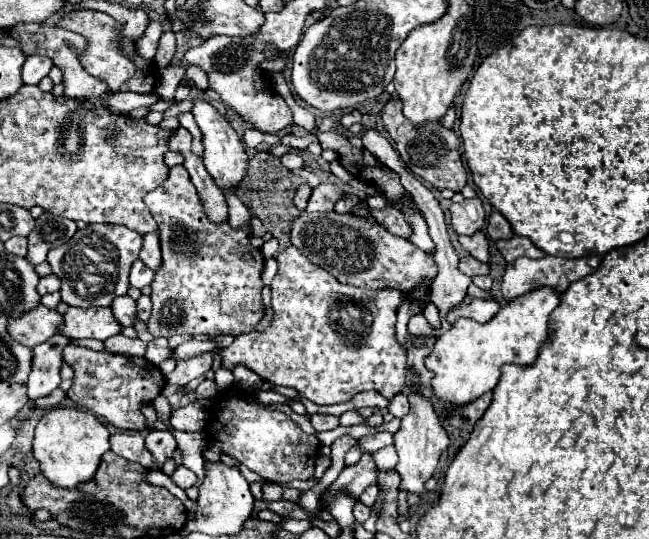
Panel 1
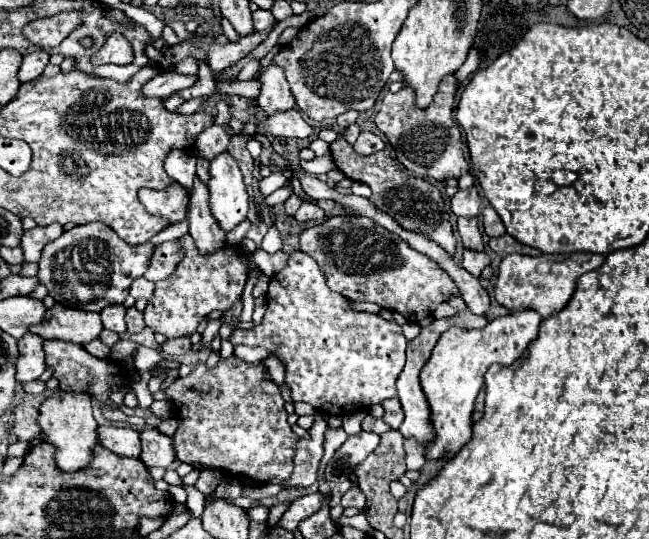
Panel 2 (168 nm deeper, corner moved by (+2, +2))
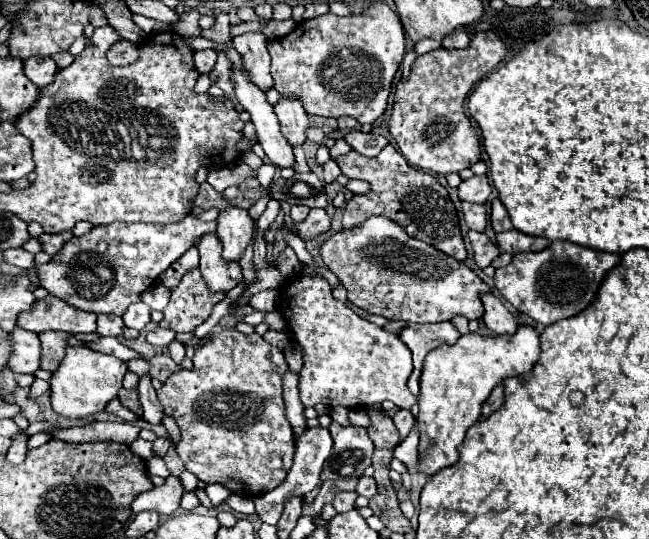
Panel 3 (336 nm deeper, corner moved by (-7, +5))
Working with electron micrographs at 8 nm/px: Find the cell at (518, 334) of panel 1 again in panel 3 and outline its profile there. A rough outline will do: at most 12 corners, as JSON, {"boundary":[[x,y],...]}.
{"boundary":[[539,331],[467,333],[423,363],[419,471],[457,463],[505,377],[531,371]]}

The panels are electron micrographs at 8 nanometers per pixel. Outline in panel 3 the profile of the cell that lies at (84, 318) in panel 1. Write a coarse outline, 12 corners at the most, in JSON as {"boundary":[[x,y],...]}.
{"boundary":[[49,295],[19,315],[43,333],[93,333],[97,315]]}

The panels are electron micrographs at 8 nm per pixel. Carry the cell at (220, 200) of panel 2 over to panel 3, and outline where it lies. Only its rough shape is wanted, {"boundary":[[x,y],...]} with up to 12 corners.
{"boundary":[[227,207],[217,235],[227,261],[239,261],[253,237],[247,209]]}

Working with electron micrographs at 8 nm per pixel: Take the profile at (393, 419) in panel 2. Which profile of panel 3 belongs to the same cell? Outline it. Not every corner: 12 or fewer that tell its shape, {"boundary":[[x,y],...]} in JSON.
{"boundary":[[407,409],[393,415],[401,439],[409,435],[415,417]]}

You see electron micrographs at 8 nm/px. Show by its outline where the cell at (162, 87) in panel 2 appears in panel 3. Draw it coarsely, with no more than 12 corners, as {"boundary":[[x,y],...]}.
{"boundary":[[219,55],[215,67],[207,75],[211,85],[221,87],[235,101],[229,81],[229,59]]}

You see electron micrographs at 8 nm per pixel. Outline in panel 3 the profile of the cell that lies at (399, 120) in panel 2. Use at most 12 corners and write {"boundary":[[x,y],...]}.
{"boundary":[[493,31],[419,55],[389,131],[417,169],[481,157],[471,89],[505,57]]}

